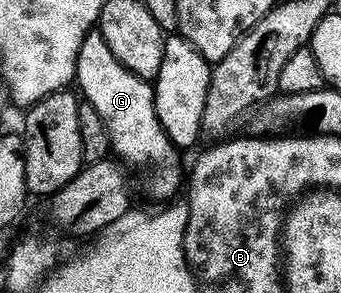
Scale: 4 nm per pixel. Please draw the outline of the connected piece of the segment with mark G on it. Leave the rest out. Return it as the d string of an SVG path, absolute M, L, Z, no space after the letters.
M98 31L85 35L77 51L73 81L76 86L79 84L78 92L82 100L86 104L88 101L95 108L96 115L103 120L103 125L111 136L111 145L115 148L114 156L128 166L136 165L139 169L147 169L144 191L153 200L159 201L155 203L170 202L174 198L171 196L178 189L180 192L185 173L184 170L183 173L179 170L180 150L169 140L155 114L155 91L152 82L133 75L133 71L124 67L113 55L113 51L109 51L109 43L105 43Z

